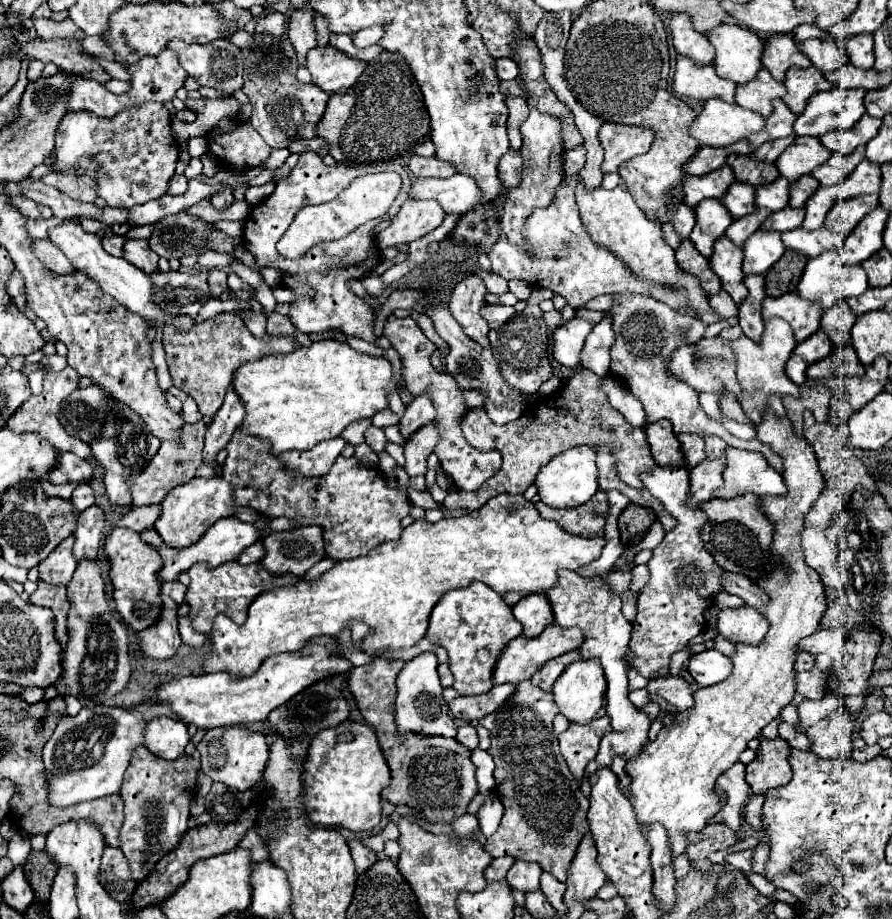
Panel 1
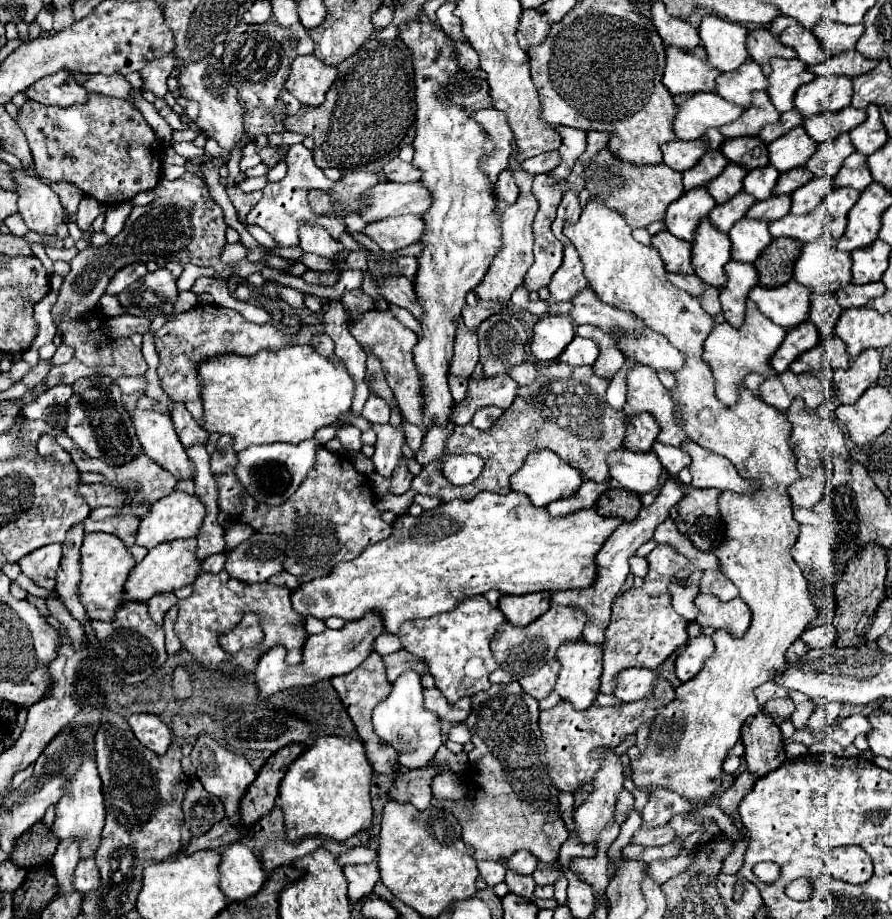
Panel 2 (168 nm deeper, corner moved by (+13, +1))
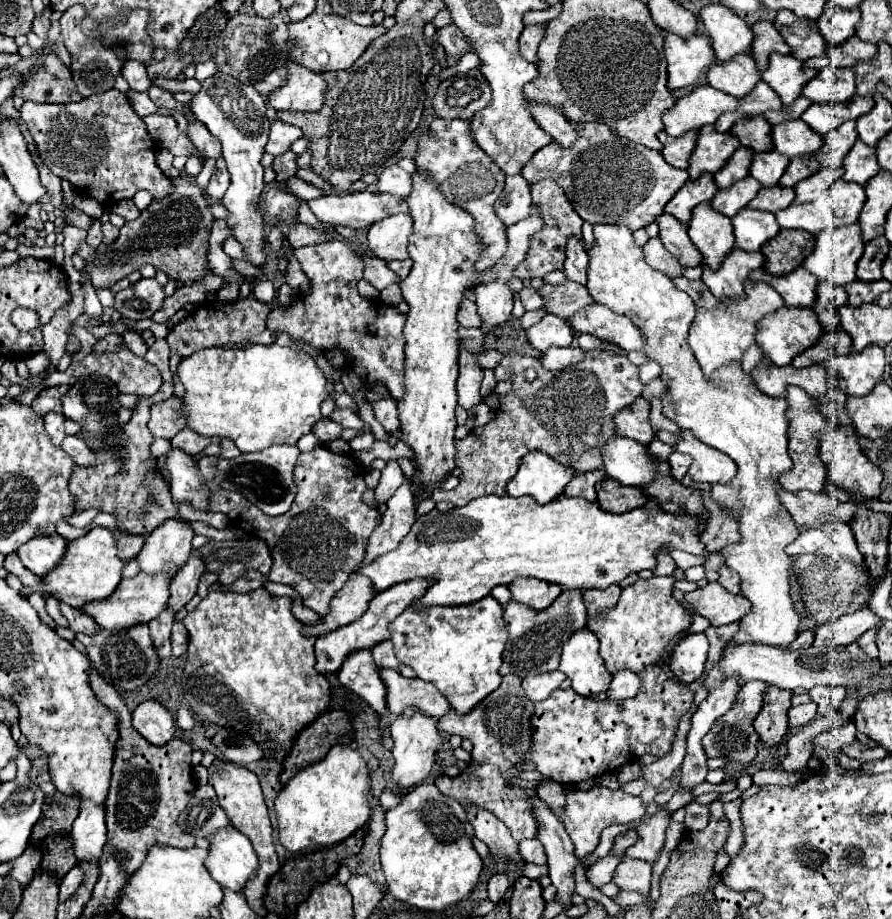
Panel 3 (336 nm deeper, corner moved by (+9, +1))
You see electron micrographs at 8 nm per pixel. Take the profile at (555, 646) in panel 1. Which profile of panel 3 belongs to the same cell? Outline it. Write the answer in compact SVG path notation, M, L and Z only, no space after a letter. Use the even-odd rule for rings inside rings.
M567 589L563 591L553 605L549 605L545 611L533 611L521 603L511 601L505 607L505 627L509 631L509 641L503 651L503 667L499 669L501 675L537 675L557 669L561 647L563 643L577 631L587 625L587 613L585 603L581 599L579 589Z

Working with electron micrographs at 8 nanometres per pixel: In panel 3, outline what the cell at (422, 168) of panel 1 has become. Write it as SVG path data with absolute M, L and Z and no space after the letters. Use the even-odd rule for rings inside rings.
M389 165L387 169L383 169L383 173L379 177L377 191L407 197L411 191L411 175L407 171L403 171L399 165Z

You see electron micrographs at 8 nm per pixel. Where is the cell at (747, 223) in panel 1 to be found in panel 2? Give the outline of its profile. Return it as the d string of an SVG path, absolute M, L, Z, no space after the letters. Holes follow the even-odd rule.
M739 191L739 193L737 193L733 199L729 199L727 203L715 205L713 211L709 213L709 219L711 219L711 223L713 223L719 231L727 233L727 231L733 227L735 221L739 221L741 217L745 217L747 209L749 209L753 203L755 203L755 197L753 197L753 195L749 195L749 193L745 193L745 191Z

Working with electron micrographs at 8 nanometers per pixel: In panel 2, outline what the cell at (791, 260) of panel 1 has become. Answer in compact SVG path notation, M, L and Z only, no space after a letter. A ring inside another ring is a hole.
M789 237L773 239L771 245L757 257L755 267L759 271L759 283L765 287L777 287L793 277L795 259L801 253L803 243Z

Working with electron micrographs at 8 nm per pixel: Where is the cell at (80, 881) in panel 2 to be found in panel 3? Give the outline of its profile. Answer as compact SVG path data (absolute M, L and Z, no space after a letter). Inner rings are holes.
M75 865L59 885L59 901L65 901L69 895L73 895L73 891L77 891L77 887L81 885L83 877L85 877L85 869Z

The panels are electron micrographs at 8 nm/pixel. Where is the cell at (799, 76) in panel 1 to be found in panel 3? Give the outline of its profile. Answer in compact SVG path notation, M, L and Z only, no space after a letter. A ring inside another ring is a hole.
M773 53L769 57L767 71L761 73L761 79L781 97L783 105L791 105L801 95L801 87L813 79L813 75L817 75L817 71L805 67L803 61L793 55Z

